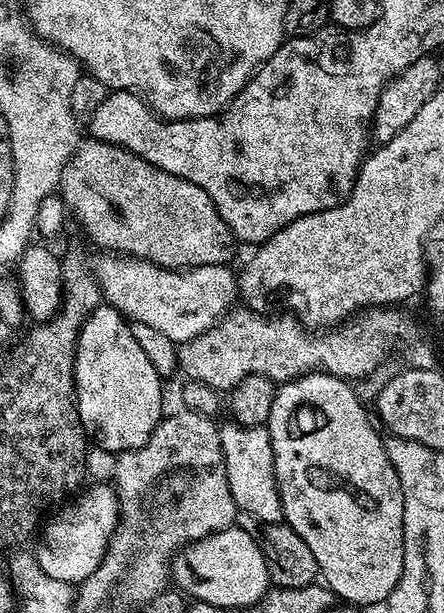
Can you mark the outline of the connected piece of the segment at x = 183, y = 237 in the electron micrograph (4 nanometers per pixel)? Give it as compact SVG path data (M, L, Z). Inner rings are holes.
M86 138L79 143L75 148L74 153L70 155L70 160L64 166L62 171L62 183L60 185L60 195L65 202L69 215L78 219L80 227L86 231L86 236L95 244L96 247L102 248L98 250L105 250L110 254L121 254L124 256L133 256L136 260L146 260L148 263L155 264L161 268L176 268L179 270L189 270L192 268L199 268L200 266L212 266L213 264L229 265L230 259L234 256L234 247L236 241L234 235L230 232L230 227L224 222L224 218L220 218L220 214L216 210L216 206L208 194L198 188L193 188L190 184L182 183L182 180L176 180L166 173L154 171L154 167L136 154L132 154L128 150L124 150L115 144L109 144L103 140L96 140L93 138Z

